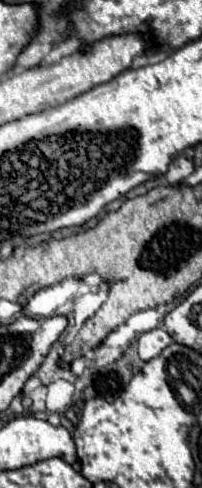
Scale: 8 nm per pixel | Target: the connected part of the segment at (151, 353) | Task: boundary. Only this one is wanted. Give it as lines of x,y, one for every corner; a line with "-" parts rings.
153,329
147,331
139,337
139,357
143,361
149,361
153,357
157,357
165,347
169,347
173,343
173,339
169,337
169,333
165,329

